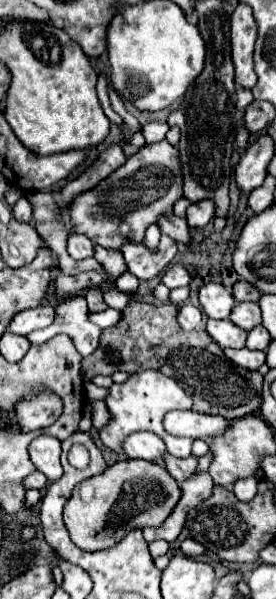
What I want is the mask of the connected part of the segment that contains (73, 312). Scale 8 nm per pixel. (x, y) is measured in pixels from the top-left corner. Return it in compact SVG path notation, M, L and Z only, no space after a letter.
M83 296L67 298L57 308L57 318L53 326L47 326L45 330L35 330L27 336L31 344L43 344L45 340L57 336L57 334L71 334L79 354L91 356L99 348L99 336L101 328L91 324L87 318L87 302Z

